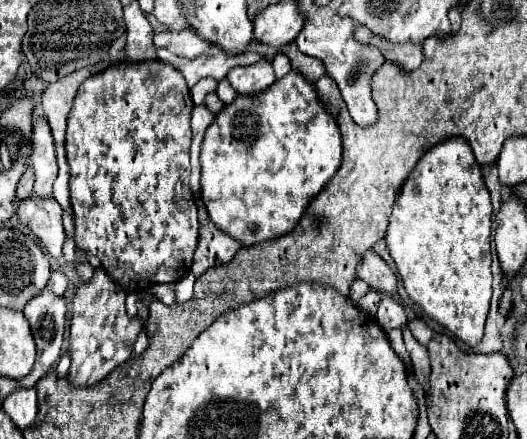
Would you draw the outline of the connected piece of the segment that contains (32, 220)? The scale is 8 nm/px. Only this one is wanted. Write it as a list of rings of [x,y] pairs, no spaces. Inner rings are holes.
[[[32,195],[30,199],[20,201],[18,217],[26,227],[30,227],[52,257],[62,255],[62,245],[66,239],[62,227],[62,207],[52,195]]]

